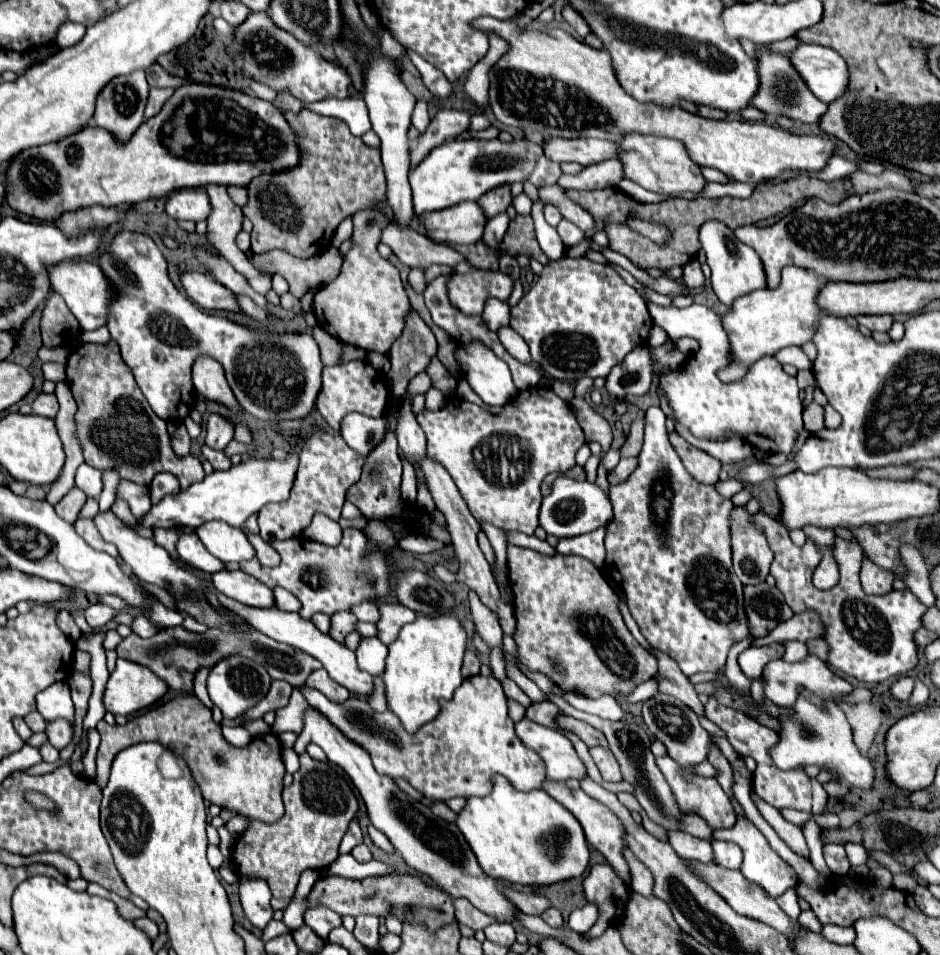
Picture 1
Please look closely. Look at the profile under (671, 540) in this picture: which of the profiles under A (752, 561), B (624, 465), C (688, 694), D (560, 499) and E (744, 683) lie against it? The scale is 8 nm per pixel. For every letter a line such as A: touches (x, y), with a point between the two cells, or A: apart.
A: touches (731, 549)
B: touches (628, 476)
C: touches (672, 659)
D: touches (611, 508)
E: touches (731, 646)

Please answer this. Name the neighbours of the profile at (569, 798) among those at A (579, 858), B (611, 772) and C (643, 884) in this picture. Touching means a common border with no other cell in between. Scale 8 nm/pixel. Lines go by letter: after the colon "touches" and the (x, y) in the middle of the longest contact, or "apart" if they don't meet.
A: touches (570, 813)
B: apart
C: touches (629, 865)

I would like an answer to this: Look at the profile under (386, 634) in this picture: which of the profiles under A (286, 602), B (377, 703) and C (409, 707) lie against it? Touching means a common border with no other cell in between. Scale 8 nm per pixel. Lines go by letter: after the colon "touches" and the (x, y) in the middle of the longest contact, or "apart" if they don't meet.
A: apart
B: apart
C: touches (400, 630)

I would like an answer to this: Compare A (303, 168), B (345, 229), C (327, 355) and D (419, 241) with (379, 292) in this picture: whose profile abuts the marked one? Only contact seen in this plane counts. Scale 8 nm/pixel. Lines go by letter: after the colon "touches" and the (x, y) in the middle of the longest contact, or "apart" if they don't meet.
A: touches (364, 208)
B: touches (352, 226)
C: touches (328, 332)
D: touches (382, 231)

